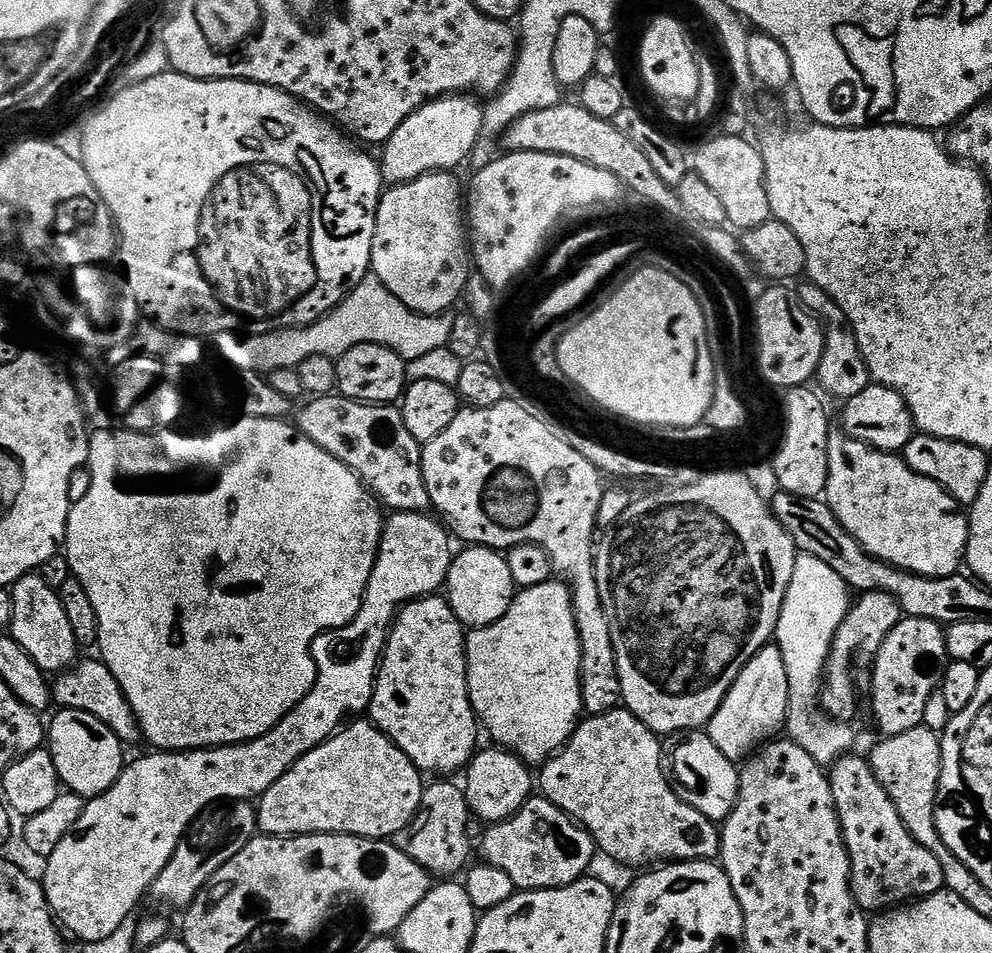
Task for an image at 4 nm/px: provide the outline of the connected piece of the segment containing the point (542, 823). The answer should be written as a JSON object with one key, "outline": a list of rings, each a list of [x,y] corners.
{"outline":[[[529,798],[510,820],[489,824],[483,830],[484,837],[481,838],[480,844],[478,840],[479,851],[480,848],[484,851],[483,859],[498,870],[510,874],[510,882],[514,882],[520,890],[565,888],[587,873],[596,851],[592,836],[558,806],[543,798]]]}

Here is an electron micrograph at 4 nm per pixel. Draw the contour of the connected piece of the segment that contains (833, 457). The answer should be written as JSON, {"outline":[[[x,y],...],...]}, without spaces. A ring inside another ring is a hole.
{"outline":[[[843,430],[833,431],[828,437],[828,486],[826,489],[826,502],[834,509],[844,529],[868,553],[876,556],[879,560],[884,560],[887,564],[893,564],[895,568],[901,568],[919,576],[954,576],[961,571],[962,565],[965,563],[968,550],[968,518],[962,511],[961,505],[957,504],[956,499],[942,486],[938,486],[938,482],[934,482],[930,478],[926,478],[912,470],[908,463],[899,455],[871,448],[868,444],[855,440],[855,438],[849,436]]]}

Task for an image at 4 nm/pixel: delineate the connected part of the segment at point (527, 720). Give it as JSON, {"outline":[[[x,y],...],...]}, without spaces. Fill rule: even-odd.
{"outline":[[[553,578],[542,582],[538,586],[530,586],[529,588],[519,589],[516,597],[512,599],[510,610],[506,610],[506,614],[502,614],[502,618],[498,618],[498,622],[494,622],[485,628],[474,628],[467,633],[466,643],[468,646],[468,693],[470,694],[470,702],[472,708],[476,712],[476,719],[484,728],[493,736],[495,743],[499,747],[513,752],[519,756],[525,764],[529,766],[543,766],[567,744],[576,732],[576,726],[582,719],[584,712],[584,703],[582,702],[582,686],[580,685],[580,635],[578,634],[578,626],[576,625],[576,615],[572,609],[572,589],[563,579]]]}

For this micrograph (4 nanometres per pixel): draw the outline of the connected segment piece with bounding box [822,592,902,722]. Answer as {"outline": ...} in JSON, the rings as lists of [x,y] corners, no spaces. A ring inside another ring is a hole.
{"outline":[[[866,592],[860,600],[848,609],[848,616],[838,626],[838,634],[832,643],[832,652],[828,656],[828,666],[823,678],[822,708],[837,721],[848,722],[856,712],[856,680],[852,677],[852,652],[874,654],[882,646],[886,634],[898,626],[902,619],[900,603],[885,592]]]}

